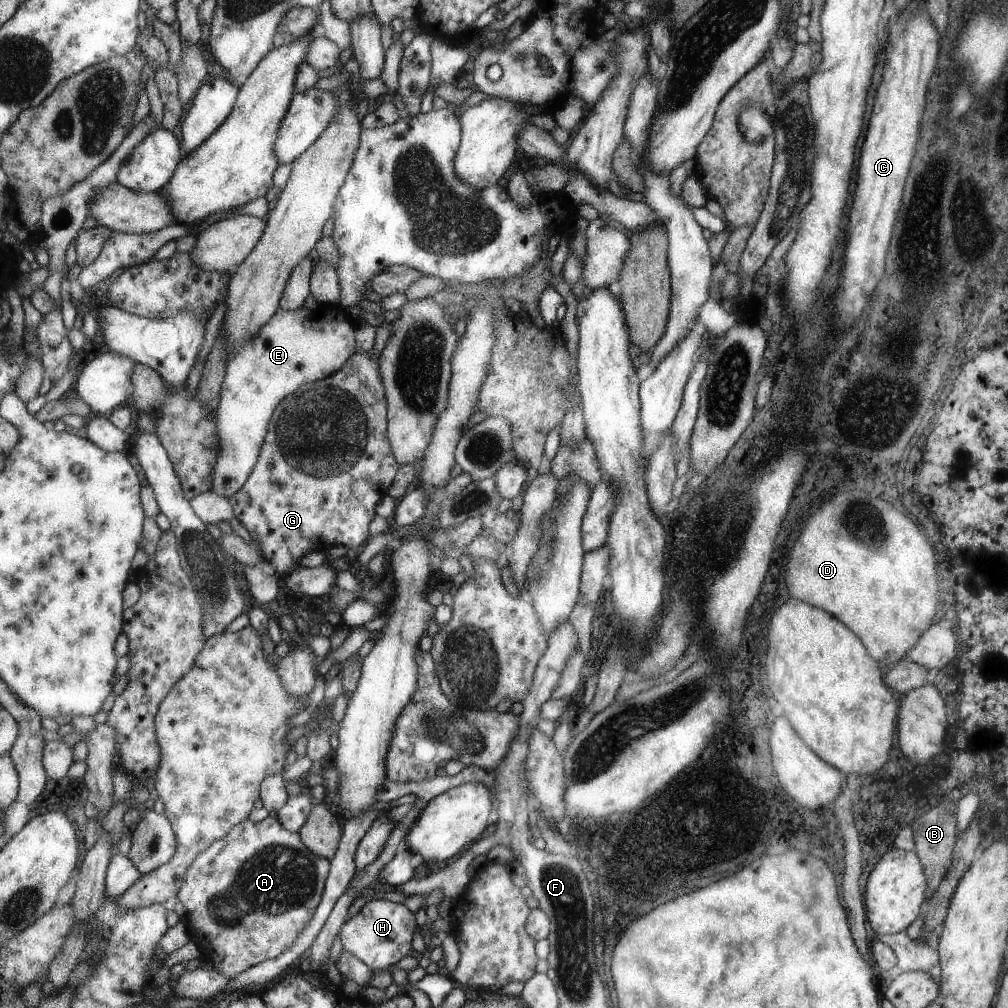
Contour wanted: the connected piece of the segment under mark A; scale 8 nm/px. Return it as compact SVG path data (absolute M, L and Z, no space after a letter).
M268 816L255 824L245 820L228 836L203 850L183 880L178 898L187 910L185 920L194 935L193 941L205 952L205 959L213 963L214 970L227 979L234 979L269 959L276 959L311 924L323 899L331 868L332 860L319 858L311 852L303 844L300 832L285 828L279 818Z

